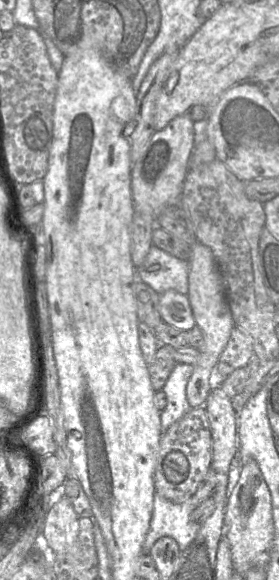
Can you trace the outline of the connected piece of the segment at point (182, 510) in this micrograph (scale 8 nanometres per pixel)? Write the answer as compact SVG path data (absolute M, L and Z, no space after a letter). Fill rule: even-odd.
M155 492L152 518L143 543L143 553L149 553L154 543L161 537L173 538L177 542L180 551L185 550L195 539L201 526L191 519L191 513L197 506L193 504L191 498L183 503L173 503Z

